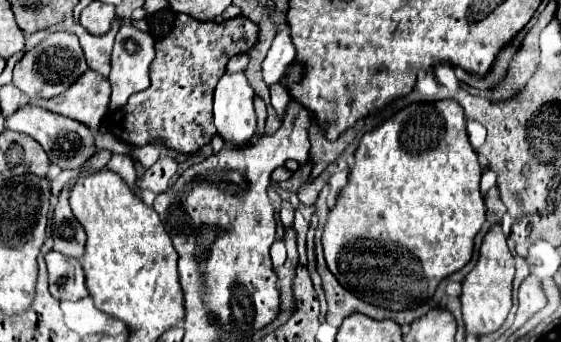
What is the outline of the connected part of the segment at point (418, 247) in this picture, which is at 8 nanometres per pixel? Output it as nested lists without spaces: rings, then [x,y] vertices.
[[[444,99],[444,101],[434,101],[434,103],[414,103],[414,105],[408,105],[406,109],[398,111],[394,117],[384,121],[380,127],[366,133],[360,141],[360,147],[356,149],[356,165],[350,171],[348,185],[340,191],[334,209],[328,213],[328,223],[326,223],[324,235],[322,235],[322,245],[324,245],[328,269],[338,279],[338,283],[342,283],[344,289],[348,289],[352,295],[356,295],[358,299],[362,299],[370,305],[386,307],[392,311],[420,307],[422,303],[426,303],[434,295],[434,291],[442,279],[460,271],[472,259],[474,237],[486,221],[486,205],[484,205],[484,197],[480,195],[480,175],[482,175],[482,167],[480,167],[478,155],[472,149],[468,135],[466,135],[464,111],[456,101]]]

